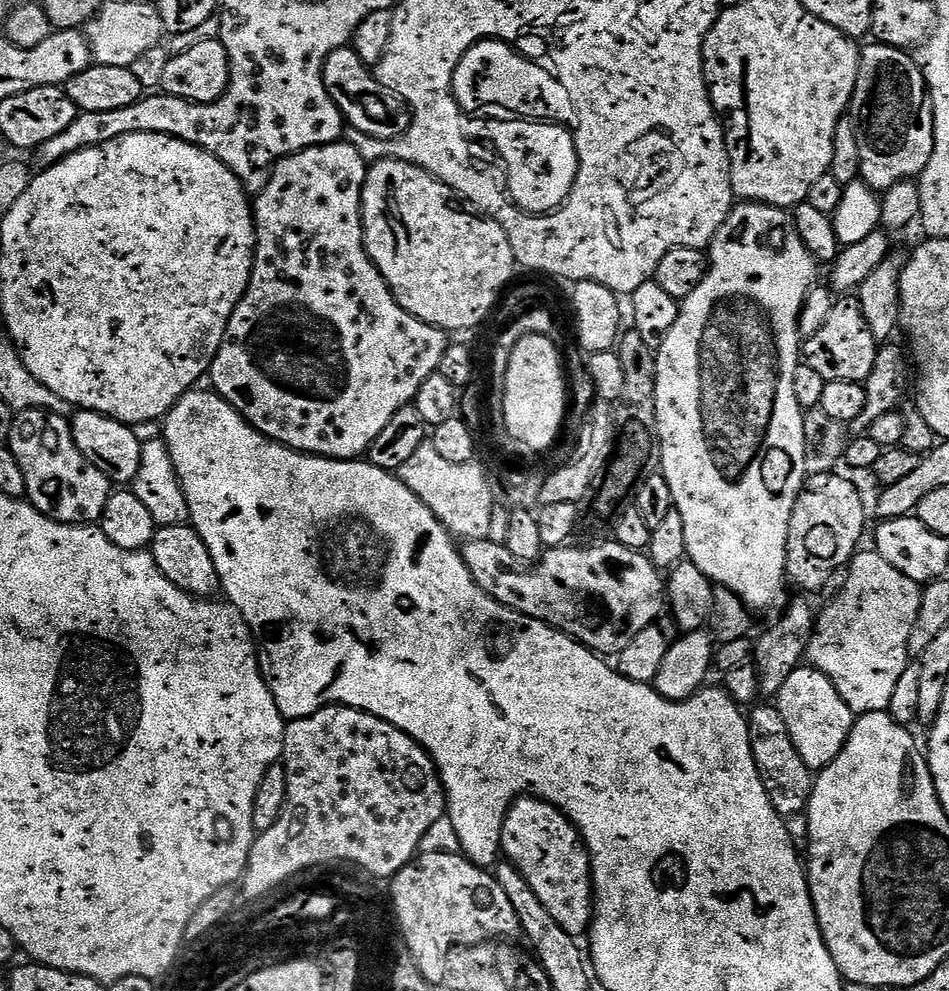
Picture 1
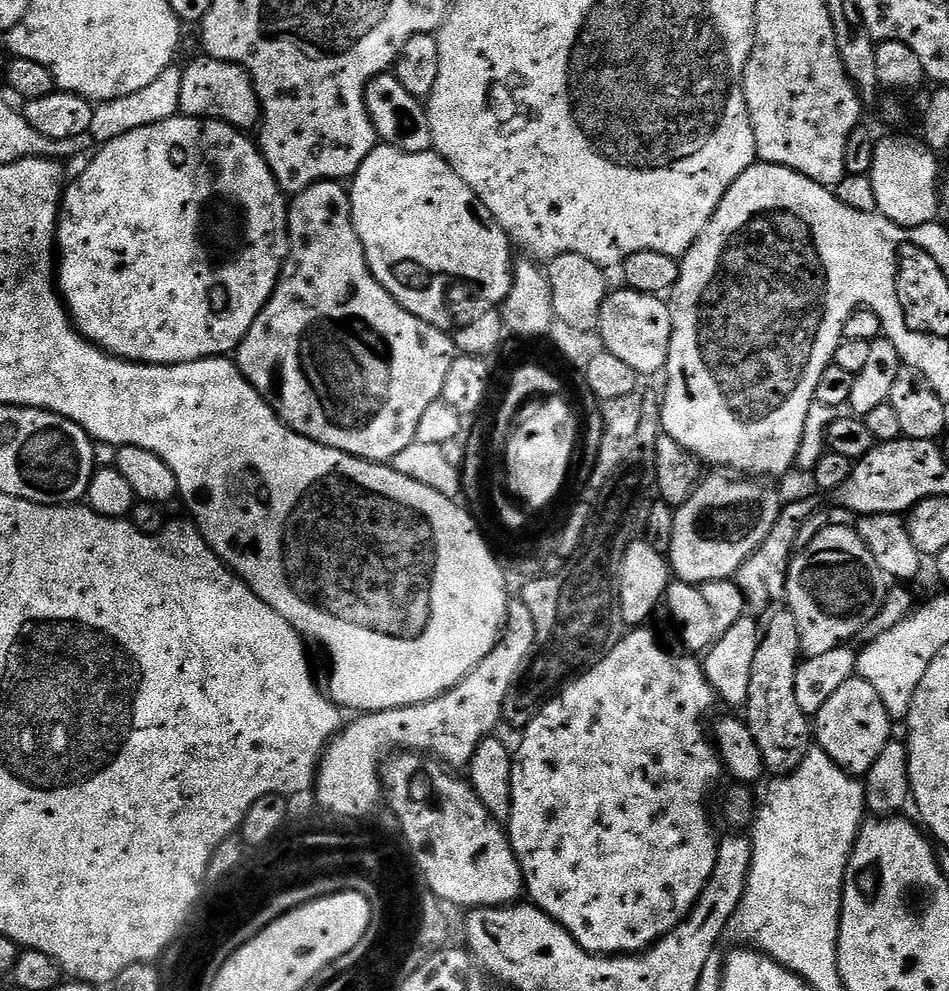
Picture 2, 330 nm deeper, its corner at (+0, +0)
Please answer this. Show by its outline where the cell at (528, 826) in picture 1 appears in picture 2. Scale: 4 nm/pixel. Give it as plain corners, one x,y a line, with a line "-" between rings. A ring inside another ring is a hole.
648,626
633,627
620,637
606,658
569,679
523,729
524,737
520,745
514,748
512,809
506,822
506,831
524,875
527,899
547,916
557,920
576,939
578,946
588,952
595,952
597,956
642,954
661,938
669,936
692,913
693,906
714,874
718,831
712,825
712,816
708,813
708,791
712,784
719,782
722,765
709,733
704,733
703,720
711,714
712,707
718,704
718,697
708,684
701,661
688,654
675,656
667,652
650,629

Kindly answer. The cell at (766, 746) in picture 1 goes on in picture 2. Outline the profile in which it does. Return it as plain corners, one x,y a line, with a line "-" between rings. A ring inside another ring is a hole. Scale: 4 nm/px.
775,612
767,617
768,625
763,625
758,650
754,650
746,705
747,726
761,750
765,773
772,778
791,774
814,744
813,721
802,714
802,709
794,699
794,674
800,652
798,626
791,612

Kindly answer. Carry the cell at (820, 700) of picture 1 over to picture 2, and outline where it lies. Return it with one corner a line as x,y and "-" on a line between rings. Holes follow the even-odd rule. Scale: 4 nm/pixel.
853,678
842,682
842,686
838,686
838,690
823,703
822,710
818,710
814,718
814,744
826,754
830,754
830,758
834,758
834,762
838,762
842,770
846,770
857,778
864,778
867,777
870,766
874,766
878,754
882,754
889,740
893,739
892,727
894,727
894,721
889,716
882,698
878,698
878,690
874,690
870,682

